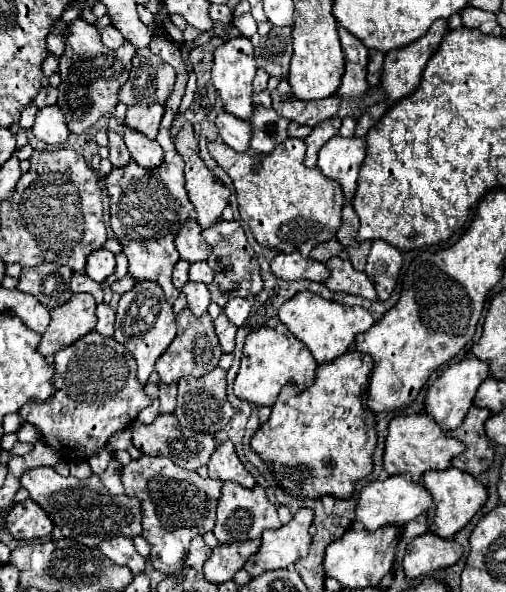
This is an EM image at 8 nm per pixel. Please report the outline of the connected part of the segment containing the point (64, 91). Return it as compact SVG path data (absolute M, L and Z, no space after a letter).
M77 18L71 26L71 36L67 40L67 50L61 56L61 78L67 78L59 86L57 106L67 118L67 128L71 134L83 134L93 128L103 116L107 116L119 104L119 90L129 78L131 60L137 48L129 40L119 50L109 50L103 46L99 32Z

